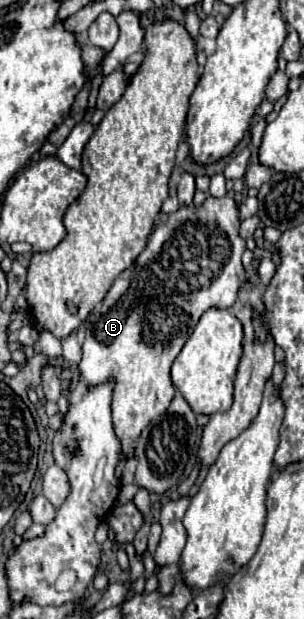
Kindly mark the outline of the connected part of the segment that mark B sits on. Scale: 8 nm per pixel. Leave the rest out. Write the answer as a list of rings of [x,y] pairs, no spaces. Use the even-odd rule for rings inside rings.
[[[207,196],[207,200],[199,206],[183,206],[179,208],[167,224],[161,224],[157,230],[153,230],[145,250],[137,256],[131,268],[127,268],[109,288],[107,296],[95,306],[95,316],[85,332],[83,342],[83,358],[79,362],[79,376],[87,388],[99,386],[103,382],[113,380],[113,428],[121,442],[121,462],[117,464],[117,478],[121,484],[131,484],[137,468],[137,456],[135,446],[143,432],[143,428],[157,416],[161,416],[169,402],[173,400],[175,388],[169,376],[171,364],[181,352],[183,344],[191,336],[199,316],[201,308],[191,306],[191,294],[193,292],[211,292],[211,308],[231,308],[237,300],[237,290],[245,282],[245,270],[241,264],[241,256],[245,252],[245,240],[239,236],[239,216],[237,216],[237,204],[233,198],[213,198]],[[211,228],[213,234],[207,236],[203,230]],[[159,308],[165,316],[161,320],[159,334],[147,324],[149,314]]]

